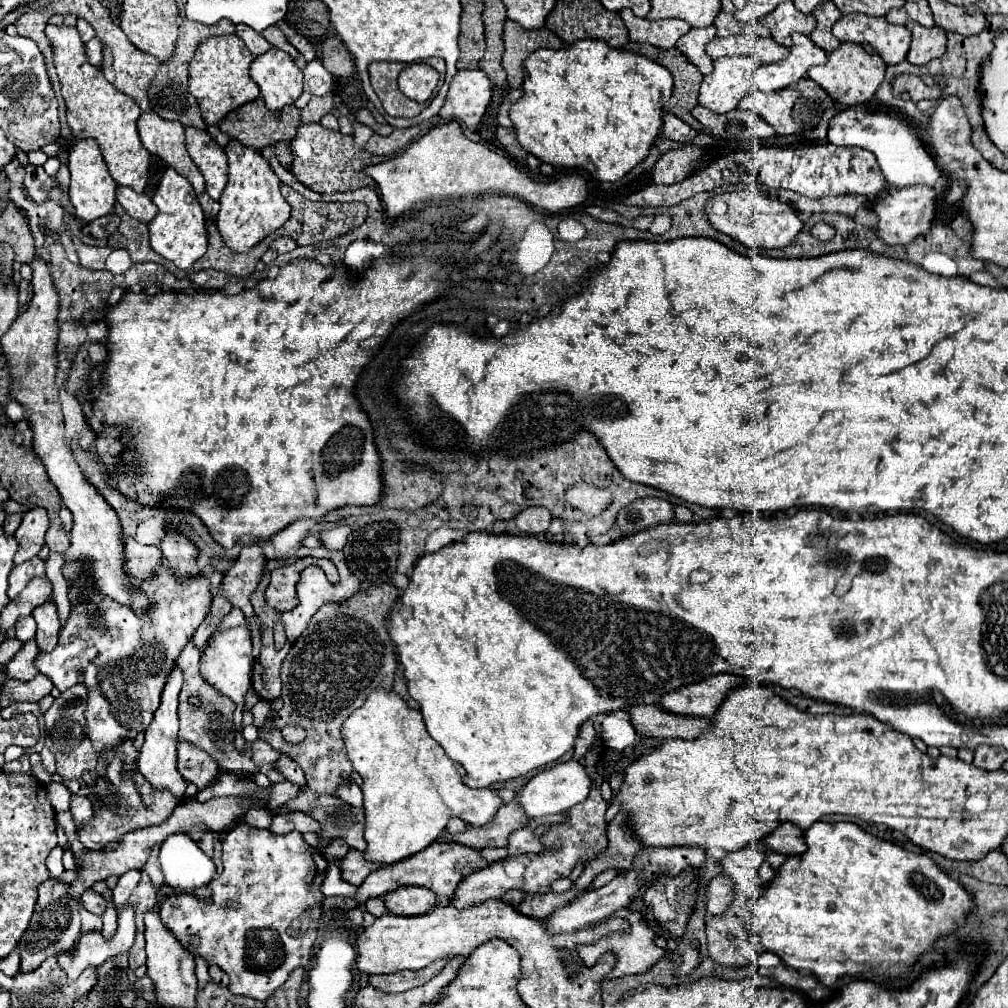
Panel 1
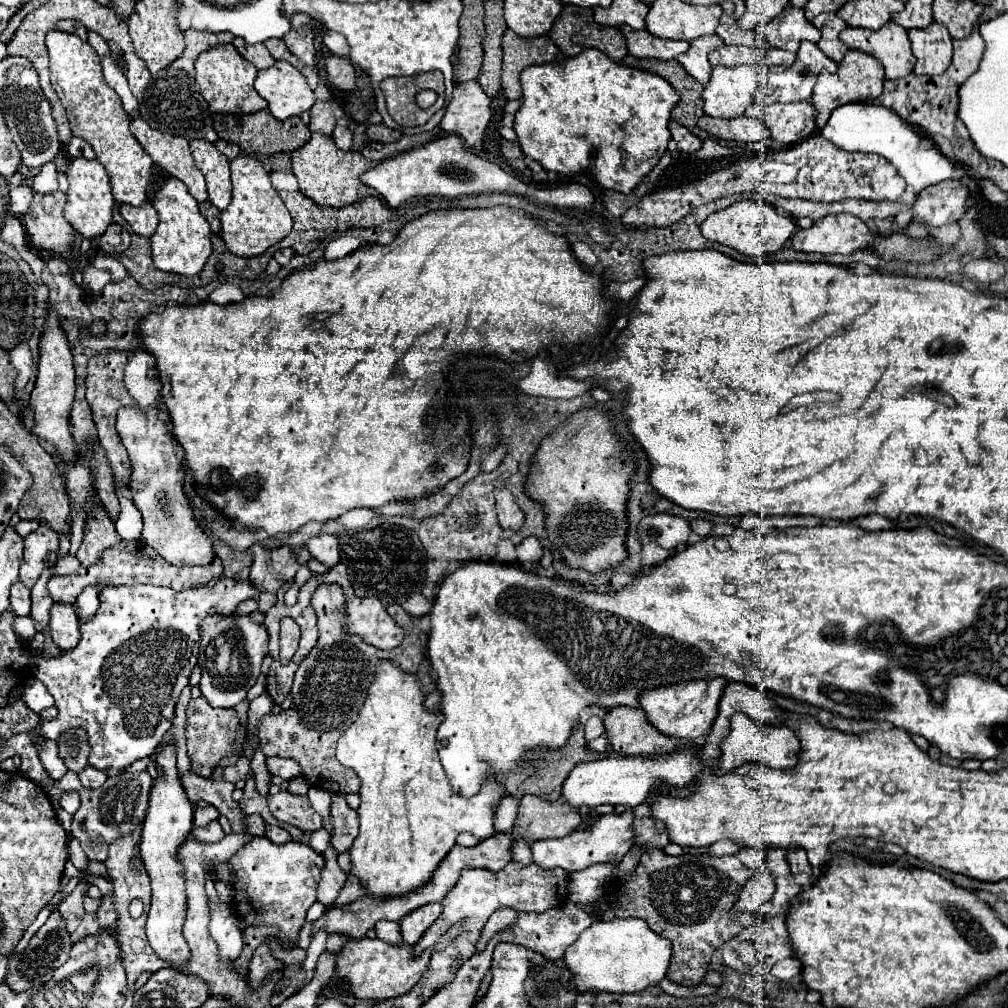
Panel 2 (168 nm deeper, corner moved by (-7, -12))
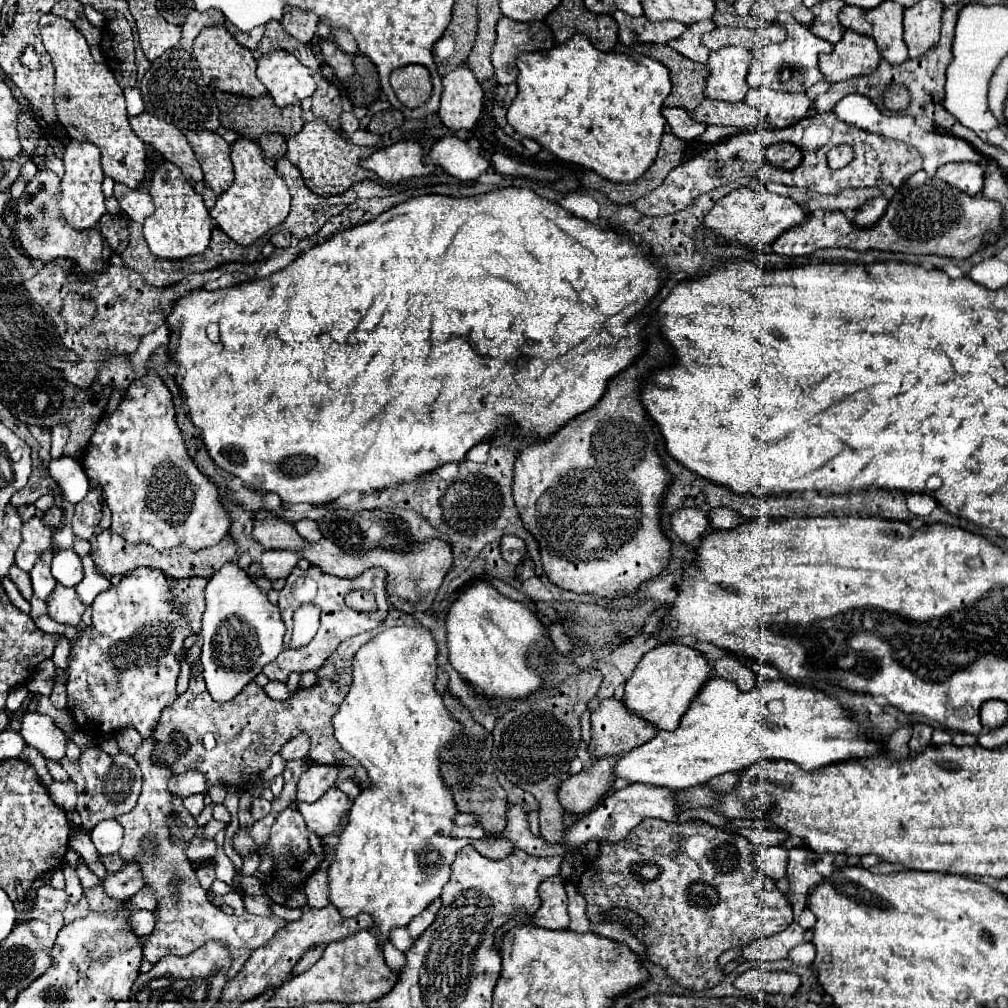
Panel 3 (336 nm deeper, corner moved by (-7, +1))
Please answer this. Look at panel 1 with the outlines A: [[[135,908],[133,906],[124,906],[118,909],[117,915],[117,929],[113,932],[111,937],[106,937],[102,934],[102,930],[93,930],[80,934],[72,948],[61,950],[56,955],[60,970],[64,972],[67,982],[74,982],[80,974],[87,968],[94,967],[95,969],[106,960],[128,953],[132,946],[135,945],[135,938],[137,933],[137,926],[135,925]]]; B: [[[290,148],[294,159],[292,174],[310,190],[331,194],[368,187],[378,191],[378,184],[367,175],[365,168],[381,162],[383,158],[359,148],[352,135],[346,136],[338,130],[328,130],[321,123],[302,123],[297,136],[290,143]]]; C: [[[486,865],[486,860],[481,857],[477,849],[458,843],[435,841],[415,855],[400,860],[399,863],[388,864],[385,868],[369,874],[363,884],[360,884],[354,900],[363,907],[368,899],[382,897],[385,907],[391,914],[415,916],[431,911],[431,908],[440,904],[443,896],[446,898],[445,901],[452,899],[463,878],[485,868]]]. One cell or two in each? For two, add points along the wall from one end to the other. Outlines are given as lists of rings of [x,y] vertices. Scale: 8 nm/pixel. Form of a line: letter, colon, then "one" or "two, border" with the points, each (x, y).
A: one
B: one
C: two, border (382, 897), (389, 890), (393, 890), (396, 887), (414, 884), (430, 889), (440, 898)

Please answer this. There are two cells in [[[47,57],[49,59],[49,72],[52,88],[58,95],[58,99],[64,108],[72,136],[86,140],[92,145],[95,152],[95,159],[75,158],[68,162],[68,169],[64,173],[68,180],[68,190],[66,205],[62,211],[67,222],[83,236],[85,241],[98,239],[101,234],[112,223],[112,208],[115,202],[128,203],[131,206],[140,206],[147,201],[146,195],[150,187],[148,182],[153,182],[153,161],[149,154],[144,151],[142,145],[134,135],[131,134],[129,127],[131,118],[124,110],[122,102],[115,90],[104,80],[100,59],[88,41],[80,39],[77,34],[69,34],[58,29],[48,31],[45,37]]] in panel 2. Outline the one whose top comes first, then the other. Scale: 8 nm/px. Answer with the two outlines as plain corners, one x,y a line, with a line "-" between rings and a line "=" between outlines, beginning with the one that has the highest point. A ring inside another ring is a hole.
58,29
48,31
45,37
47,48
47,57
49,59
49,72
52,88
58,95
58,99
64,108
72,136
86,140
92,145
95,152
95,160
98,160
106,170
110,185
112,187
112,196
117,203
128,203
131,206
140,206
147,201
146,195
150,187
148,182
153,182
153,161
149,154
144,151
142,145
134,135
131,134
129,127
131,118
124,110
122,102
115,90
104,80
100,59
98,54
92,48
88,41
80,39
77,34
69,34
=
75,158
66,165
69,166
68,169
65,168
64,173
69,185
65,192
67,201
62,214
74,231
83,236
85,241
92,238
98,239
106,232
113,220
112,208
114,208
115,199
112,196
109,176
102,164
95,159

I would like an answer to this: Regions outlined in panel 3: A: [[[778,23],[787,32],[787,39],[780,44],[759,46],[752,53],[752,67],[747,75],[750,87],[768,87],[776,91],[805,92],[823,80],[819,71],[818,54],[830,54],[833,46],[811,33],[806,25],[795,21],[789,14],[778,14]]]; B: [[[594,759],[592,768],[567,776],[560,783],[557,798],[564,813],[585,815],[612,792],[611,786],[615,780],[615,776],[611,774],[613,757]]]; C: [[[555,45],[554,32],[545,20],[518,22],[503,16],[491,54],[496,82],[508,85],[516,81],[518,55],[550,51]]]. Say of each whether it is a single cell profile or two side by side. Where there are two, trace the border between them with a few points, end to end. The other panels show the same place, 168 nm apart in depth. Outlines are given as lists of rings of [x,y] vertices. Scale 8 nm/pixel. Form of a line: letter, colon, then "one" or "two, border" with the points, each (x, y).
A: one
B: one
C: one

